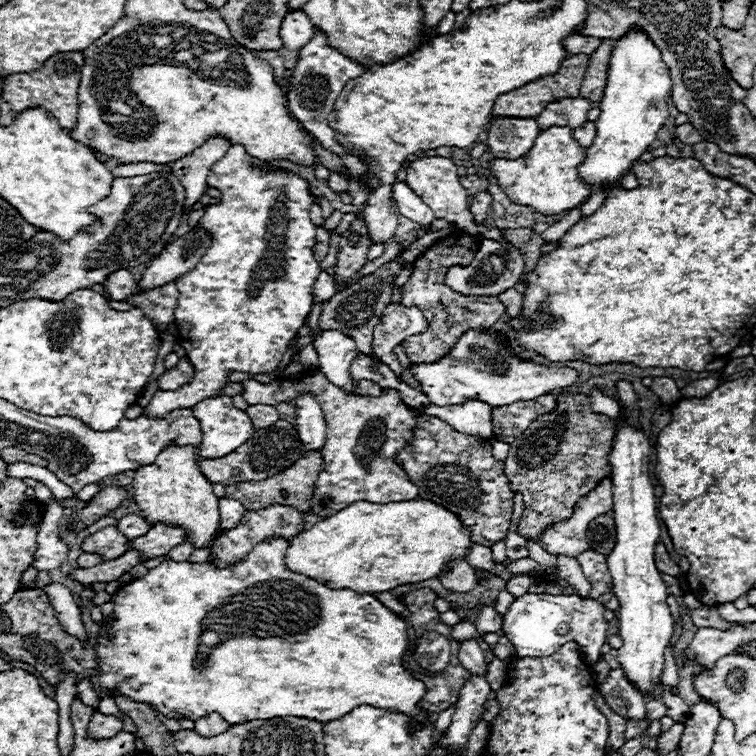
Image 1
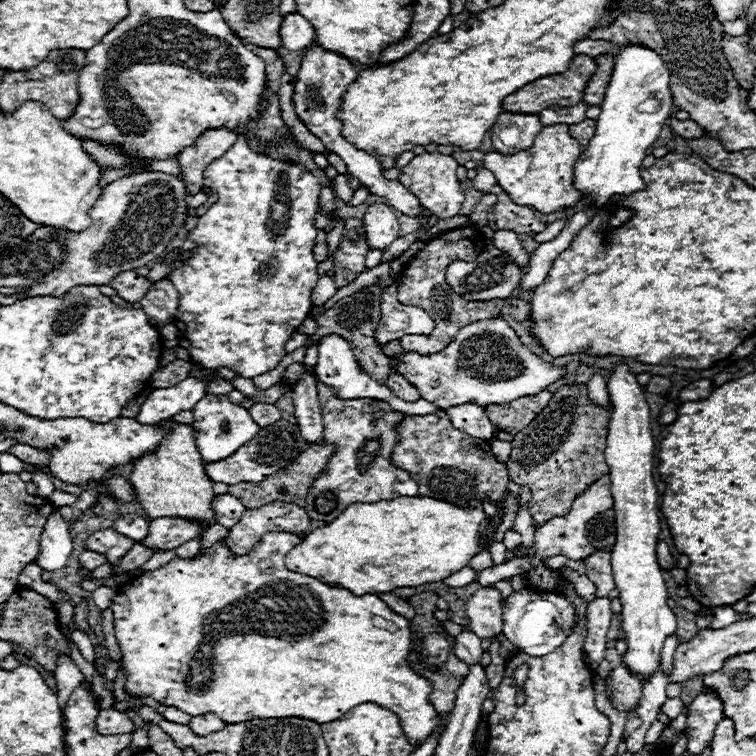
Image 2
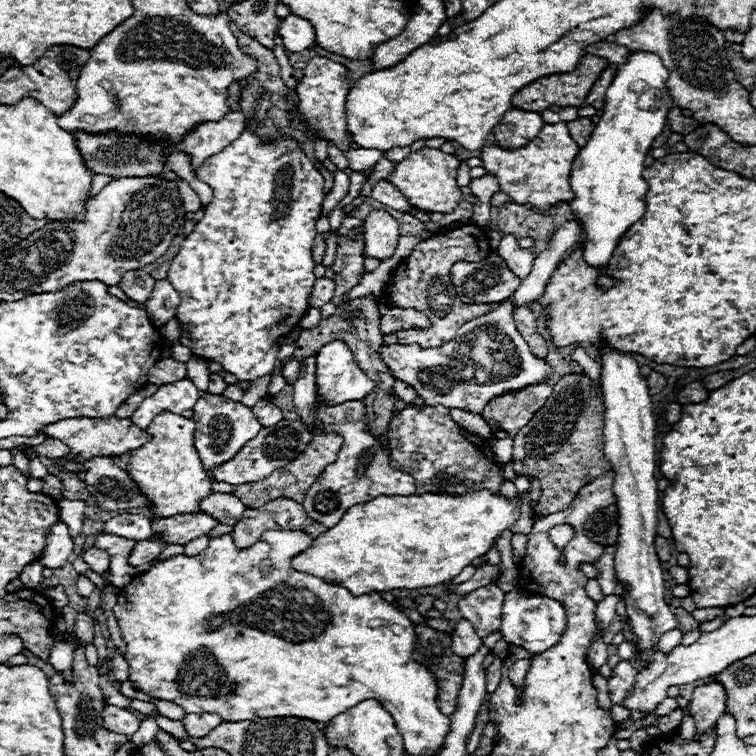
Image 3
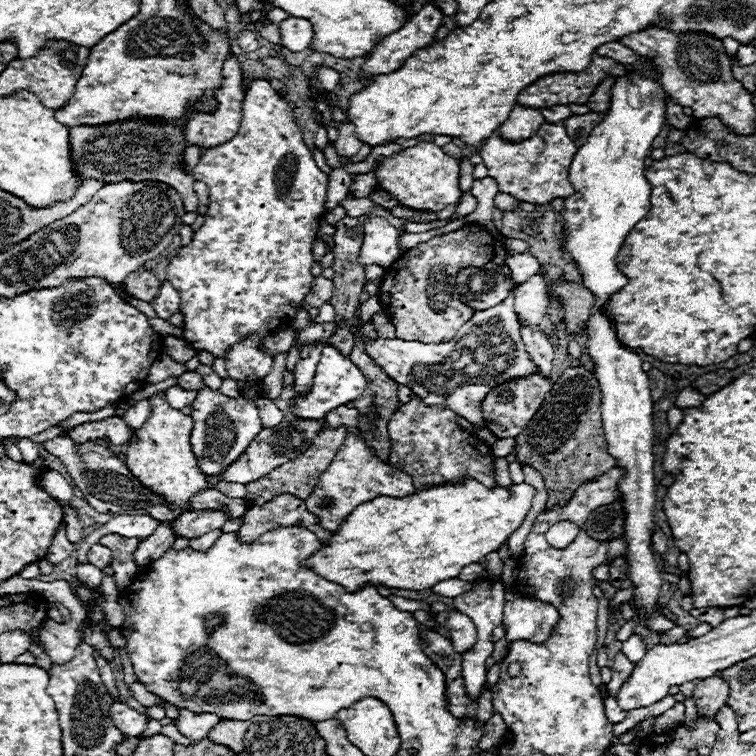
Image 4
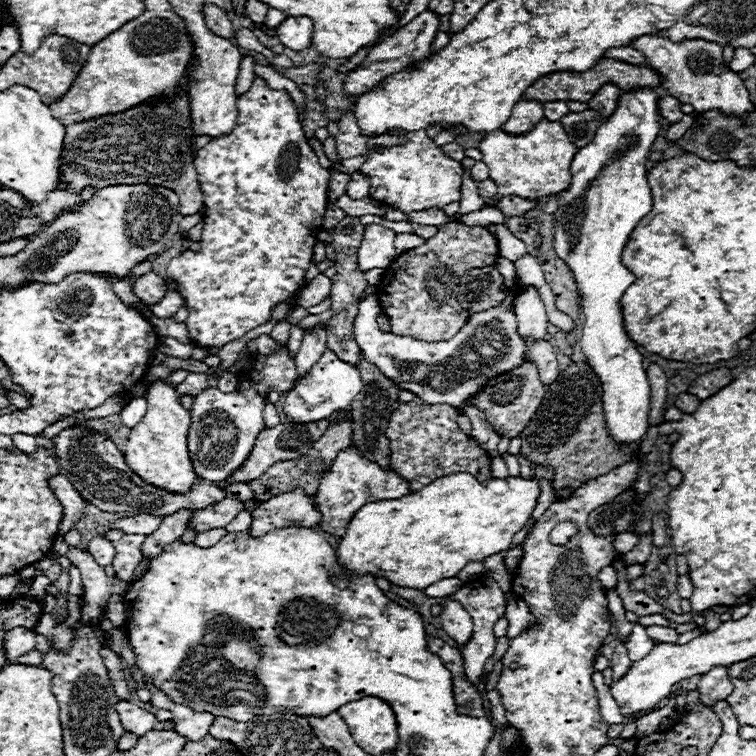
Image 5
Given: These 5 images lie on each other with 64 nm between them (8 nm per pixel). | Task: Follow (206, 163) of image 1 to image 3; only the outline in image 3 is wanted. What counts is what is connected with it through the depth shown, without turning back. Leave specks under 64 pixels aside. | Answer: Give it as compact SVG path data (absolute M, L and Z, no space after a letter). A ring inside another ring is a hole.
M234 84L230 88L228 102L232 104L232 108L236 108L234 112L224 116L220 122L200 124L184 140L184 144L178 146L182 152L186 152L190 156L192 172L196 172L210 156L222 152L230 142L234 142L242 134L246 118L244 118L242 110L240 110L240 104L238 104L240 102L240 88L238 88L238 84Z

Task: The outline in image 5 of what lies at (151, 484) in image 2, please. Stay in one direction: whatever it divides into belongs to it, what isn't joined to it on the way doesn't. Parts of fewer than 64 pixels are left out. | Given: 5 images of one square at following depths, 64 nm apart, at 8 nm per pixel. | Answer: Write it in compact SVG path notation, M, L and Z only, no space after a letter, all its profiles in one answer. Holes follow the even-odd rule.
M162 380L150 384L146 402L148 402L148 412L144 420L136 428L132 428L124 448L126 464L148 484L164 488L172 494L186 494L200 480L194 472L188 452L186 436L190 428L190 414L178 402L176 388L166 386Z

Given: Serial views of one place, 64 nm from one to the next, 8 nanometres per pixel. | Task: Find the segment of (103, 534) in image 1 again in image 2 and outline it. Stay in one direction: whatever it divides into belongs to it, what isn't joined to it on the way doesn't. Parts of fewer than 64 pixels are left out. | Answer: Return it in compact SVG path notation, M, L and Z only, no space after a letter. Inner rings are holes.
M106 528L106 530L98 530L92 536L88 536L84 546L86 550L104 554L108 562L116 562L134 546L134 540L128 540L126 536L118 534L114 528Z

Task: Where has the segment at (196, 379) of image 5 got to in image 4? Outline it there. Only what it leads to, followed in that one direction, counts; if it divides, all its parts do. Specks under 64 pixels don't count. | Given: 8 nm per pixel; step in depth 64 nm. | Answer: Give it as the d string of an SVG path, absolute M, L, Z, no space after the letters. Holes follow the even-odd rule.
M186 372L186 374L182 374L182 376L178 378L178 384L180 384L182 388L192 388L192 390L200 390L200 386L202 386L204 382L202 382L200 374L196 374L196 372Z

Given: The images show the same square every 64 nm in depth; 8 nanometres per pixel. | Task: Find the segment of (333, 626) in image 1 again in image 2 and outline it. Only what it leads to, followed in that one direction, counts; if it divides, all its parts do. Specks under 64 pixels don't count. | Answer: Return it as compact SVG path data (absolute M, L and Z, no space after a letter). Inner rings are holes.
M268 532L262 536L262 540L246 554L234 558L228 548L222 546L222 542L214 544L208 554L202 558L174 558L168 564L144 572L142 576L132 578L124 586L118 588L118 594L114 598L114 614L116 614L116 640L120 646L122 658L118 662L108 660L104 666L104 678L116 680L118 672L124 670L124 690L128 694L140 696L140 698L154 698L162 706L174 706L188 716L202 716L208 712L218 714L224 722L236 724L244 720L254 720L254 718L276 718L276 716L300 716L308 720L316 720L318 724L332 722L340 716L344 716L350 708L372 702L378 704L386 710L392 710L398 714L400 724L404 728L404 734L408 736L410 742L422 742L428 738L428 734L440 724L438 712L430 704L428 696L432 692L432 684L418 676L406 662L406 656L410 652L410 628L408 620L396 612L392 612L376 594L364 594L364 596L354 596L346 588L332 588L312 576L306 574L296 574L284 566L284 556L288 550L292 550L300 542L300 534L286 534L286 532ZM374 618L382 618L388 628L384 626L374 626Z

